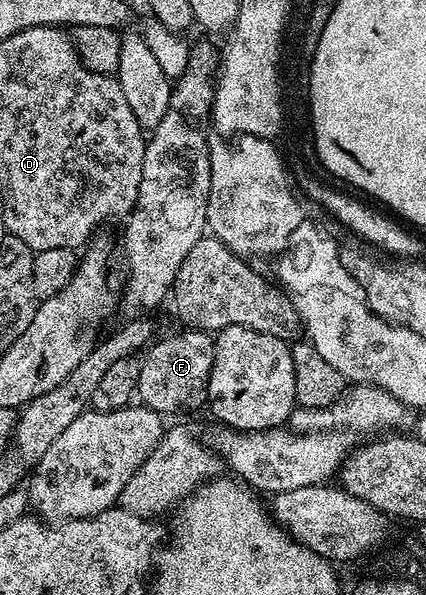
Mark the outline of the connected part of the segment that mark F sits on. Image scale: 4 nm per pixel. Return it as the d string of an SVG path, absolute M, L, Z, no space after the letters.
M180 329L177 335L153 342L142 359L142 377L138 377L139 402L152 411L196 411L208 402L210 373L214 369L215 338L207 331Z

